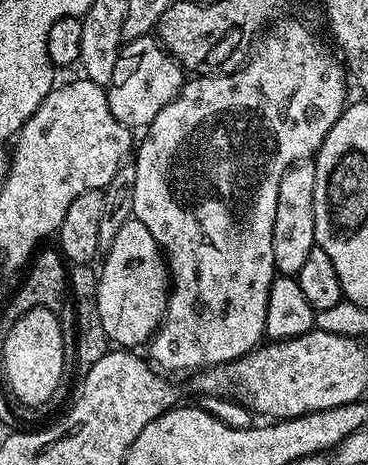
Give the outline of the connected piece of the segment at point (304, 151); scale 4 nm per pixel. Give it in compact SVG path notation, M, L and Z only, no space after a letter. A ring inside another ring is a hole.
M277 19L267 29L266 35L259 41L254 55L243 68L237 68L234 72L226 72L218 76L196 76L189 79L182 91L160 111L158 118L154 118L154 122L148 125L143 133L144 141L141 144L139 141L138 147L135 149L136 177L134 178L132 215L142 222L142 226L146 226L146 230L150 230L150 234L154 234L154 238L162 246L170 273L171 288L168 294L168 309L164 312L164 320L156 329L156 335L152 337L146 348L151 363L161 373L185 372L185 374L191 374L211 368L214 364L225 364L231 360L237 360L239 356L244 356L265 339L264 307L268 301L272 281L278 275L272 249L274 210L278 210L278 186L293 164L315 157L326 134L344 113L346 107L344 95L348 92L348 84L344 81L345 65L341 61L340 65L324 49L323 42L306 25L299 24L296 20L284 19Z

